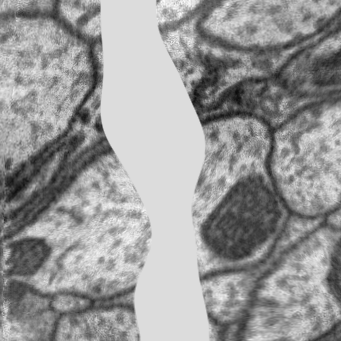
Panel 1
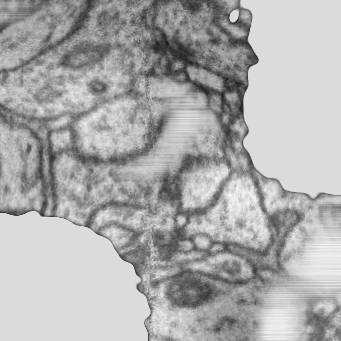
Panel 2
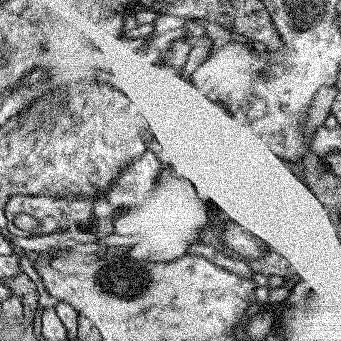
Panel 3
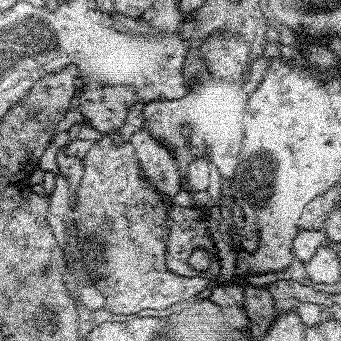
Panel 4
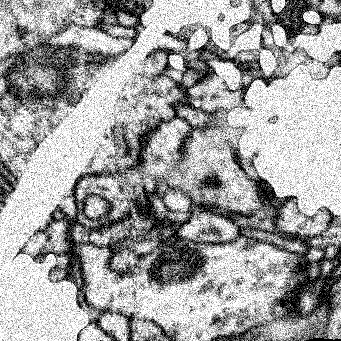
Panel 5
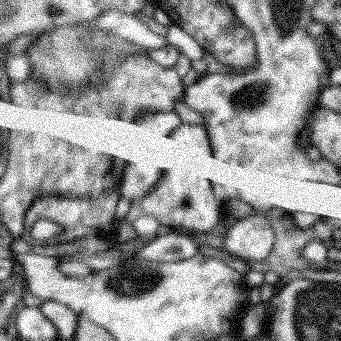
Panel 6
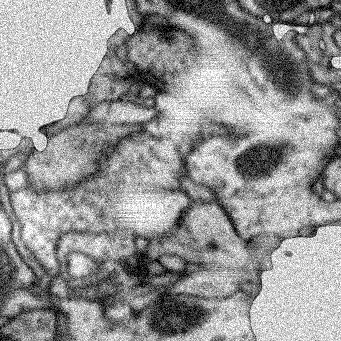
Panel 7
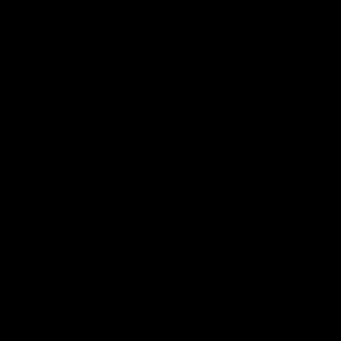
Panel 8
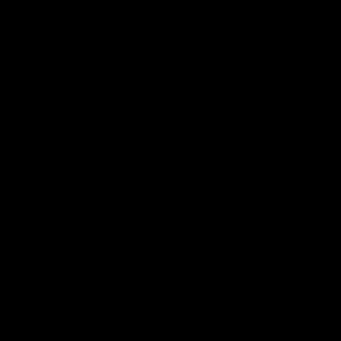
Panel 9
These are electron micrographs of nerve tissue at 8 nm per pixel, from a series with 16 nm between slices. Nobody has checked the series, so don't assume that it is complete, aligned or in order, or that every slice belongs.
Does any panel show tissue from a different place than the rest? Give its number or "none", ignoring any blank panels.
1

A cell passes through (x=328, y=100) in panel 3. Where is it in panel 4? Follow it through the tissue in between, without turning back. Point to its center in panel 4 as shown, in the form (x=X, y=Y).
(x=138, y=27)

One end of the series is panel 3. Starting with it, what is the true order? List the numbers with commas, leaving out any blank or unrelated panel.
3, 4, 5, 6, 7, 2

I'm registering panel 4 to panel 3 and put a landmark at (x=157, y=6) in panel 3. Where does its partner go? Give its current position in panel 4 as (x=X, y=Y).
(x=29, y=168)

